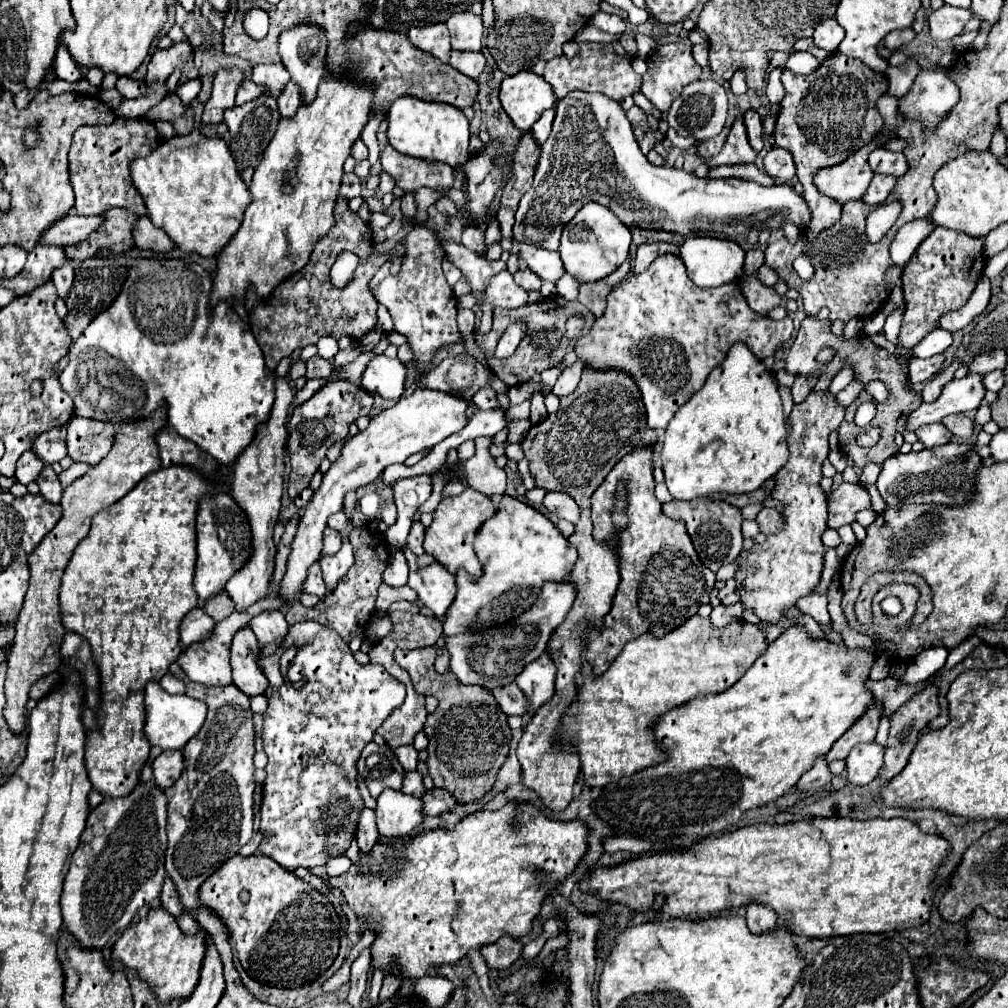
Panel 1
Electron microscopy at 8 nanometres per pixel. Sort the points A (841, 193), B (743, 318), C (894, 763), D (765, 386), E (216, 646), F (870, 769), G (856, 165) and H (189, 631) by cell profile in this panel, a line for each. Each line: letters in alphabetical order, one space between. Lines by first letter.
A G
B
C
D
E
F
H

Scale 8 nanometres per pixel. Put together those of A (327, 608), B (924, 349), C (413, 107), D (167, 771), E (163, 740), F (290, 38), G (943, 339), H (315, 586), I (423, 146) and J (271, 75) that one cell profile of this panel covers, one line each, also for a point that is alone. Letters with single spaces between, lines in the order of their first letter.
A
B G
C I
D
E
F
H
J

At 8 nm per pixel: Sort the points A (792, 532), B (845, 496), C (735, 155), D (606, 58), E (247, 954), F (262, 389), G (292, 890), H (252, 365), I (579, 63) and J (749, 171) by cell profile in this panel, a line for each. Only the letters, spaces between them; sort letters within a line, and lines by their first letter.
A
B
C
D I
E G
F H
J

